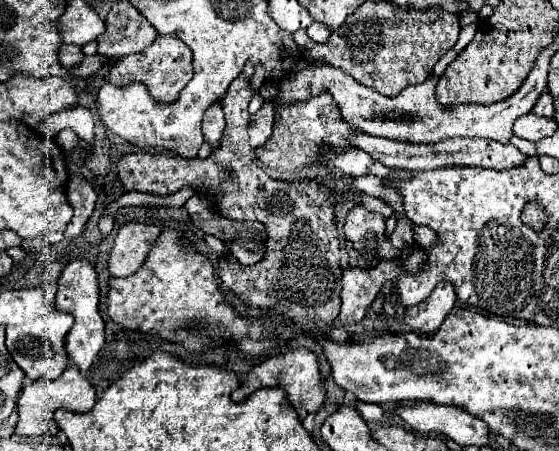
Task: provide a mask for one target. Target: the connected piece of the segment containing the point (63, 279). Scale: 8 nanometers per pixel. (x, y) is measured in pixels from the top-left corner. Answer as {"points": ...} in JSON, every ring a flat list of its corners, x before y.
{"points":[[75,257,71,259,63,271,61,277,57,281,57,301,55,307,59,311,67,311,73,313,75,317,75,325,67,335,67,353,69,357,75,361,75,365,81,371,87,371,91,367,91,363,95,361,95,357,99,355,103,343,105,343,105,321,99,313,99,301,101,301,101,289,99,289,99,273,97,267,87,261,85,257]]}

